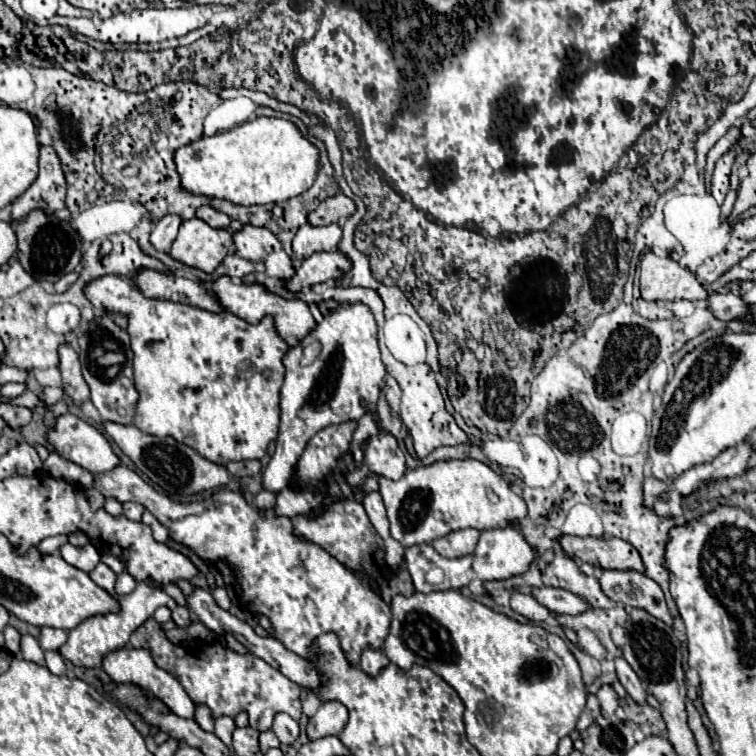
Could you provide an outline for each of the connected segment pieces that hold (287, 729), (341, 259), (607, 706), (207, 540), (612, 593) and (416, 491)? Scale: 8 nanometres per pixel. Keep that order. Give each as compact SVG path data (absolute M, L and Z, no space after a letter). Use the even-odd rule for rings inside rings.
M278 713L274 717L272 731L276 733L276 737L280 739L282 745L292 745L298 739L298 733L300 733L298 723L290 715L284 715L284 713Z
M320 251L304 259L304 263L296 265L294 275L290 279L284 279L284 287L292 293L298 293L302 287L324 283L328 279L338 279L348 271L350 271L350 261L342 253Z
M602 685L596 693L598 701L600 701L600 707L606 711L606 713L614 713L616 707L618 707L618 695L616 691L610 687L610 685Z
M124 465L96 473L94 489L120 503L142 503L170 531L174 541L190 547L200 559L230 563L242 587L242 607L254 615L266 615L272 623L274 637L288 651L310 657L312 641L326 631L338 635L348 661L354 665L360 663L360 651L364 647L382 649L390 625L390 611L382 597L370 587L364 587L348 567L318 545L300 541L292 533L290 519L276 517L274 509L260 515L256 507L244 501L242 493L234 491L220 491L196 503L170 501Z
M602 569L598 581L604 595L608 595L612 601L644 609L650 615L662 619L664 623L672 623L672 615L666 607L662 589L644 573L632 569Z
M456 459L456 461L440 461L426 467L410 469L402 479L392 481L384 479L382 475L376 475L376 481L380 485L378 493L384 499L388 521L390 521L390 535L404 547L420 545L420 543L432 543L438 537L448 535L456 529L492 529L498 525L508 525L520 517L526 515L526 503L520 495L516 495L510 489L510 483L494 473L488 465L476 461L476 459Z

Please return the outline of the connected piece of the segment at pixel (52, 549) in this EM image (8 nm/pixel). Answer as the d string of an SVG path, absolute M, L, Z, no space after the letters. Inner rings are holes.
M56 535L56 537L48 537L44 543L40 543L40 551L44 555L52 555L58 551L58 547L62 547L68 541L66 535Z

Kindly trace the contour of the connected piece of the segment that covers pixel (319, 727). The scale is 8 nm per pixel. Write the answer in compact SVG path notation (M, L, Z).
M326 701L320 705L318 713L308 721L306 733L308 739L320 739L320 737L328 737L328 735L338 735L344 725L348 721L348 711L342 703L338 701Z

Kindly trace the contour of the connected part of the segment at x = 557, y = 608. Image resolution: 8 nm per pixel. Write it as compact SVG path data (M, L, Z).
M532 587L530 589L530 595L540 603L544 605L550 613L556 613L556 615L562 615L562 613L568 613L568 615L578 615L578 613L584 613L588 607L588 603L584 603L580 597L568 593L568 591L560 591L556 587Z

